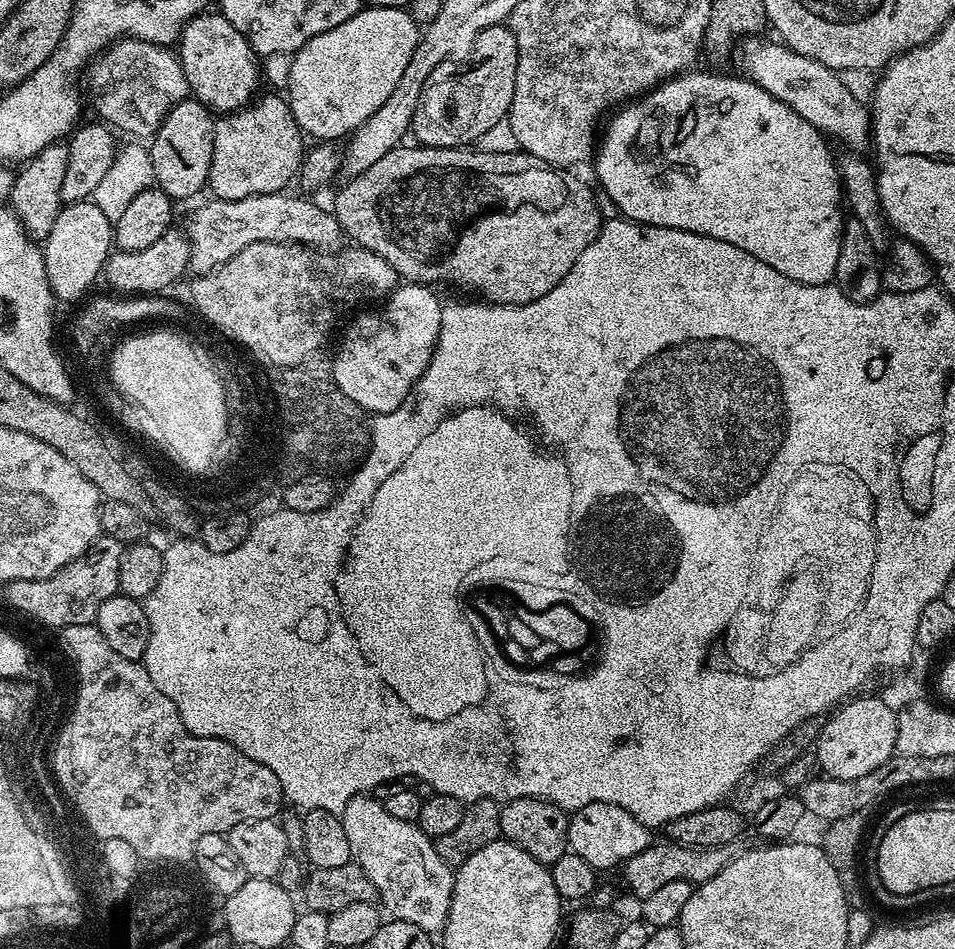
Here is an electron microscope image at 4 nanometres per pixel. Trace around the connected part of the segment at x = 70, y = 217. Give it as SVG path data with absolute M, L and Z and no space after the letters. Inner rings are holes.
M91 199L80 200L76 204L64 204L61 207L58 218L54 218L54 226L50 234L42 242L44 250L44 265L46 266L46 278L52 287L52 295L57 301L76 300L92 283L101 279L106 258L114 248L114 224L113 221L98 210L98 206Z

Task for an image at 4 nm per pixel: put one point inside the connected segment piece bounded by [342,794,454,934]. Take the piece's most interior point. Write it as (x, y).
(415, 886)

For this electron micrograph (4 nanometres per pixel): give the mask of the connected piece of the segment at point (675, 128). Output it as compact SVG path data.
M689 70L681 72L678 76L657 84L651 92L625 103L615 113L612 121L607 121L602 132L602 139L594 153L594 165L596 164L596 180L599 191L610 196L619 215L626 220L632 220L636 224L649 224L650 226L662 226L674 230L686 230L697 232L710 238L718 238L730 242L730 246L738 246L746 250L746 254L754 254L758 262L766 262L766 266L774 266L778 274L790 278L799 284L826 284L835 277L836 263L838 262L838 250L840 249L840 233L846 219L842 210L842 189L840 175L837 172L836 161L833 153L824 152L825 137L810 128L805 120L790 110L790 106L781 104L778 98L768 96L762 86L758 86L753 80L743 75L736 76L733 80L723 80L724 76L718 72L696 72Z

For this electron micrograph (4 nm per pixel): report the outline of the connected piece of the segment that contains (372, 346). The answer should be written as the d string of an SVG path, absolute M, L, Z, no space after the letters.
M404 282L383 301L373 312L364 312L344 332L344 341L332 360L330 379L346 398L354 398L361 409L373 414L389 412L399 408L400 403L412 393L412 387L422 378L428 368L430 358L436 349L438 334L442 326L442 300L435 296L433 289L426 284Z

